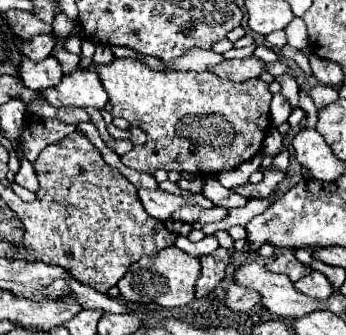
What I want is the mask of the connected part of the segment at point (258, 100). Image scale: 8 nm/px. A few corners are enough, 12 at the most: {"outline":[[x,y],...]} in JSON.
{"outline":[[92,65],[144,129],[142,173],[232,171],[262,151],[262,79]]}

